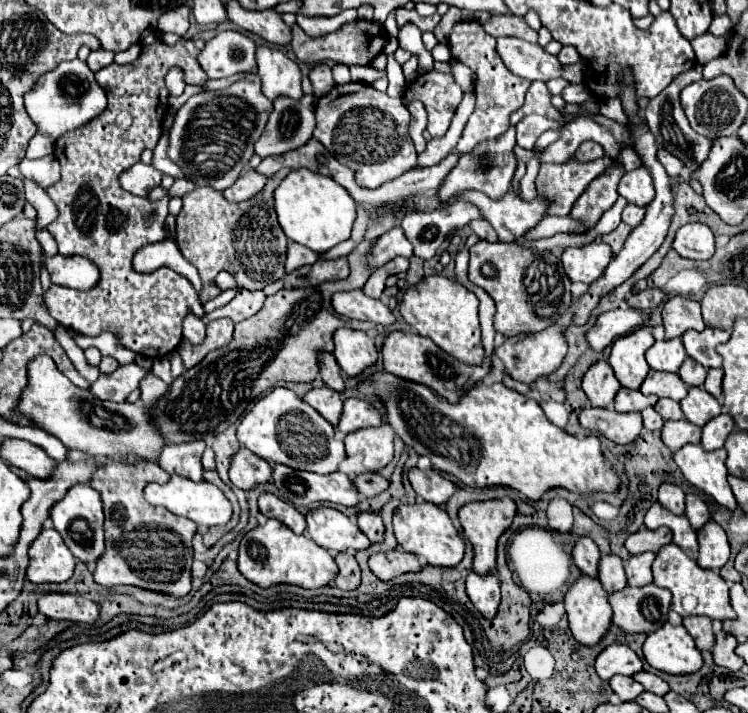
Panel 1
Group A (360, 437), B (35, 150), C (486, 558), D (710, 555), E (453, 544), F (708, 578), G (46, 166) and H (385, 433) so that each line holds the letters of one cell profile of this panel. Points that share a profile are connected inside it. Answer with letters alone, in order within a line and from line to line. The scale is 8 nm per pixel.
A H
B
C
D
E
F
G

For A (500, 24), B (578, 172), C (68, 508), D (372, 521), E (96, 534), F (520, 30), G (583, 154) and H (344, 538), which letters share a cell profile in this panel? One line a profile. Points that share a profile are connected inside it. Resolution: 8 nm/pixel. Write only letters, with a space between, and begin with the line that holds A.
A F
B
C E
D
G
H

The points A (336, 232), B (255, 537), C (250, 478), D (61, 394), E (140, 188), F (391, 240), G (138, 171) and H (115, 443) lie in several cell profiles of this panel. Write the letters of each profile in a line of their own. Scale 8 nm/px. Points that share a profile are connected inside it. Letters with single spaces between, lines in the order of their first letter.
A
B
C
D H
E G
F

